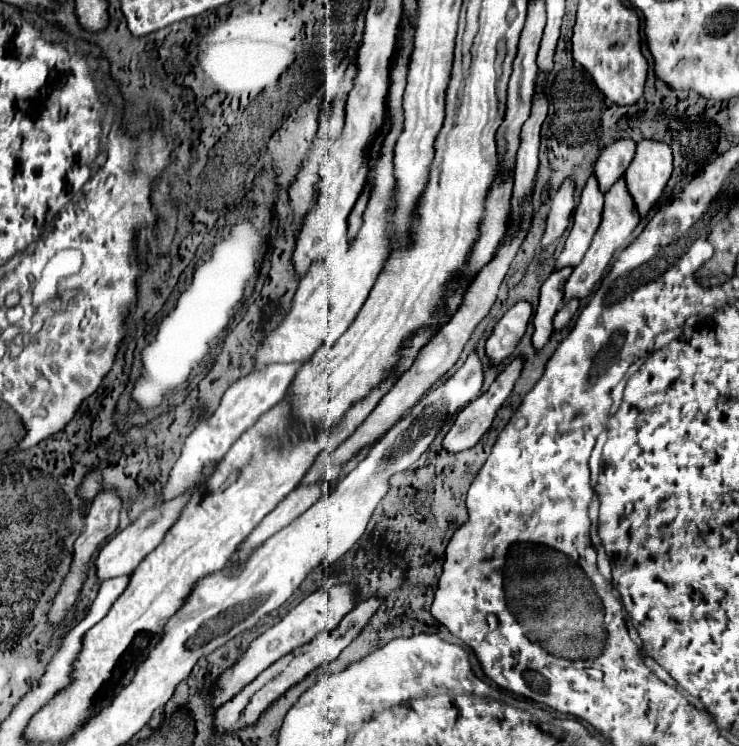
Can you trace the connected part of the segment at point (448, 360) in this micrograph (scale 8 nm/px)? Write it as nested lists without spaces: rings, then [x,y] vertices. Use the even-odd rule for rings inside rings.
[[[528,197],[528,199],[526,199],[526,205],[524,205],[524,211],[522,211],[522,215],[520,215],[520,231],[512,237],[512,241],[510,241],[508,245],[504,245],[504,247],[498,251],[498,257],[496,257],[496,259],[492,259],[486,267],[482,267],[482,271],[478,273],[478,279],[474,279],[474,287],[470,287],[470,291],[468,291],[468,295],[466,295],[462,307],[460,307],[458,313],[454,315],[454,319],[452,319],[446,327],[442,327],[442,329],[426,343],[426,347],[422,347],[422,351],[418,351],[418,355],[416,355],[416,359],[414,359],[410,371],[406,371],[404,375],[398,377],[398,381],[392,385],[392,391],[388,391],[388,393],[382,397],[382,401],[374,407],[374,411],[366,417],[366,421],[362,421],[362,425],[360,425],[338,449],[334,449],[334,451],[322,451],[322,453],[318,455],[318,459],[316,459],[314,465],[310,467],[308,475],[302,477],[300,485],[304,485],[304,483],[326,483],[326,487],[330,487],[330,479],[338,479],[338,475],[342,475],[342,463],[346,463],[346,461],[350,461],[354,455],[358,455],[358,451],[362,451],[362,447],[368,447],[368,445],[376,443],[378,439],[382,439],[382,437],[388,433],[388,429],[390,429],[408,409],[412,409],[412,407],[418,403],[418,399],[420,399],[422,395],[426,395],[426,391],[428,391],[442,375],[446,375],[446,373],[456,365],[456,361],[460,359],[460,355],[462,355],[462,351],[464,351],[464,345],[468,343],[472,331],[474,331],[476,325],[490,313],[490,307],[492,307],[494,301],[496,301],[498,287],[500,287],[500,283],[502,283],[502,279],[504,279],[504,275],[506,275],[506,271],[508,271],[508,267],[510,267],[510,263],[512,263],[516,251],[520,249],[520,245],[522,245],[522,241],[524,241],[524,237],[526,237],[526,233],[528,233],[528,229],[530,229],[532,213],[534,213],[532,197]]]

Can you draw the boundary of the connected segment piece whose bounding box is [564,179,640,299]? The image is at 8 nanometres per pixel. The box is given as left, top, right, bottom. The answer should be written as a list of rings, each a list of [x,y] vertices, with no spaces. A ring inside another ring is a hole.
[[[620,179],[620,181],[616,181],[614,187],[606,193],[602,223],[600,223],[600,227],[598,227],[598,231],[596,231],[596,235],[594,235],[594,239],[592,239],[592,245],[590,245],[590,249],[586,251],[584,259],[580,261],[580,265],[574,267],[570,279],[566,281],[564,299],[586,299],[586,297],[592,293],[594,285],[604,277],[604,273],[606,273],[606,269],[608,269],[614,253],[626,247],[626,243],[628,243],[634,227],[638,225],[638,221],[640,221],[640,217],[638,217],[638,211],[636,211],[636,207],[634,207],[634,203],[632,203],[632,197],[630,197],[628,191],[626,191],[624,179]]]

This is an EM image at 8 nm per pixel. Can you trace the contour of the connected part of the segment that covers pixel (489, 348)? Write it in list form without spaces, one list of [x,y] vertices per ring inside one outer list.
[[[516,303],[496,323],[490,339],[486,341],[486,357],[490,359],[492,367],[498,367],[514,353],[516,345],[520,343],[522,335],[526,333],[530,317],[532,317],[530,303]]]

